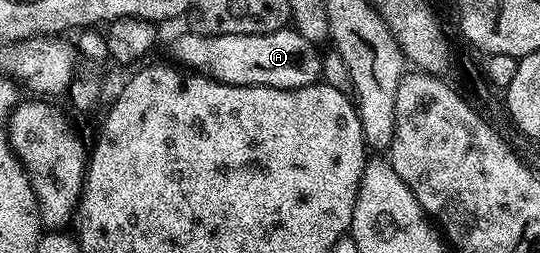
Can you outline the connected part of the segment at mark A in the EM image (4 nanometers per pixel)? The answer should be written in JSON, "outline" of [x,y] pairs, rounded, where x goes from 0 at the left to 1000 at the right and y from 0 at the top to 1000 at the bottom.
{"outline":[[[528,107],[506,130],[485,138],[374,138],[361,123],[346,123],[326,162],[326,209],[337,225],[346,269],[394,304],[420,336],[476,336],[478,344],[507,344],[509,352],[557,352],[569,336],[583,336],[593,304],[593,209],[580,166],[563,150],[548,111]]]}

